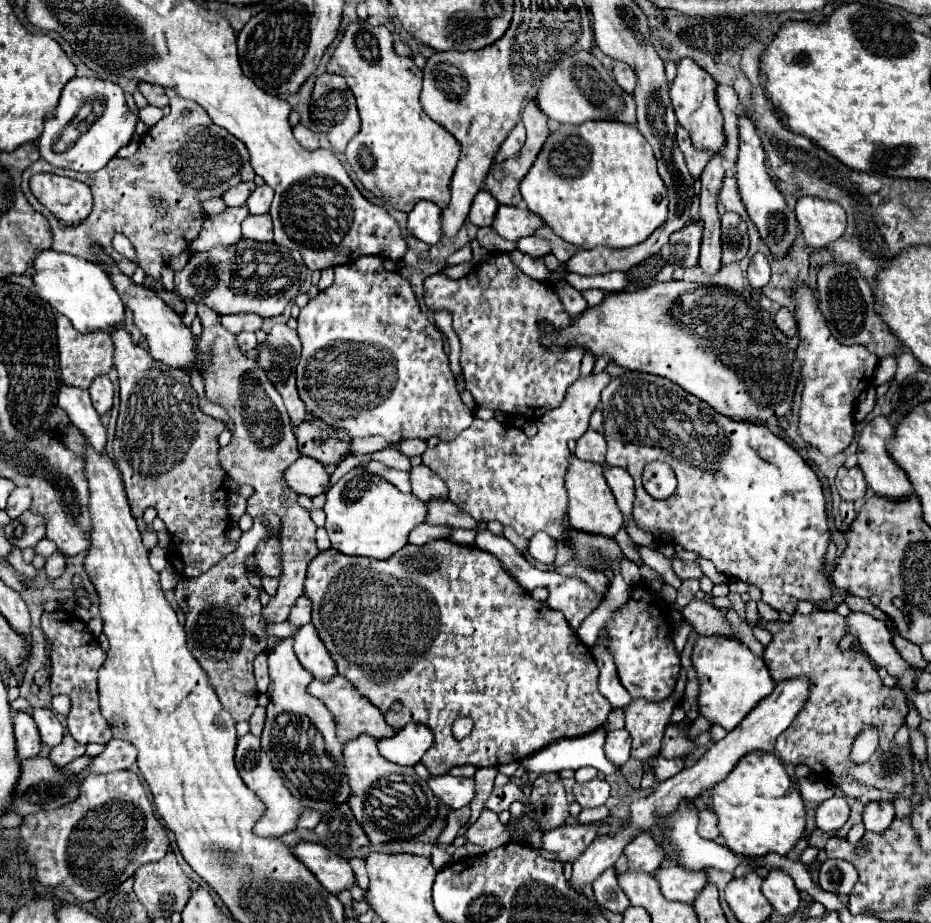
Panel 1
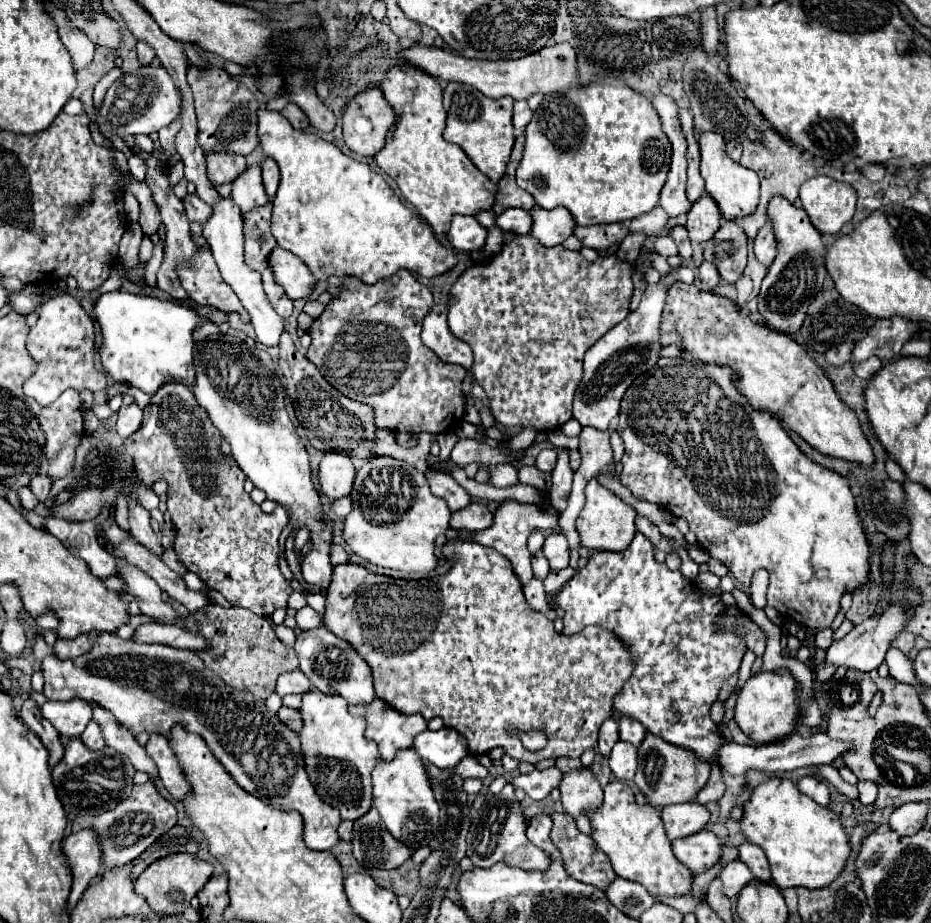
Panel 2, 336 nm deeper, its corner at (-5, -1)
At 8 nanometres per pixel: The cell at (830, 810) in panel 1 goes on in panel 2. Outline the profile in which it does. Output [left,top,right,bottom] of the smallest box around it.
[797,777,831,807]

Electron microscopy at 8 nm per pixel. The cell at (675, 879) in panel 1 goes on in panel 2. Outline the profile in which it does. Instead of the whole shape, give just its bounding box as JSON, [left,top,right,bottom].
[721,861,755,897]

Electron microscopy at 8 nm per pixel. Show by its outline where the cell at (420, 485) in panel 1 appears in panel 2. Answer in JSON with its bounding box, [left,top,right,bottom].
[451,503,493,531]

